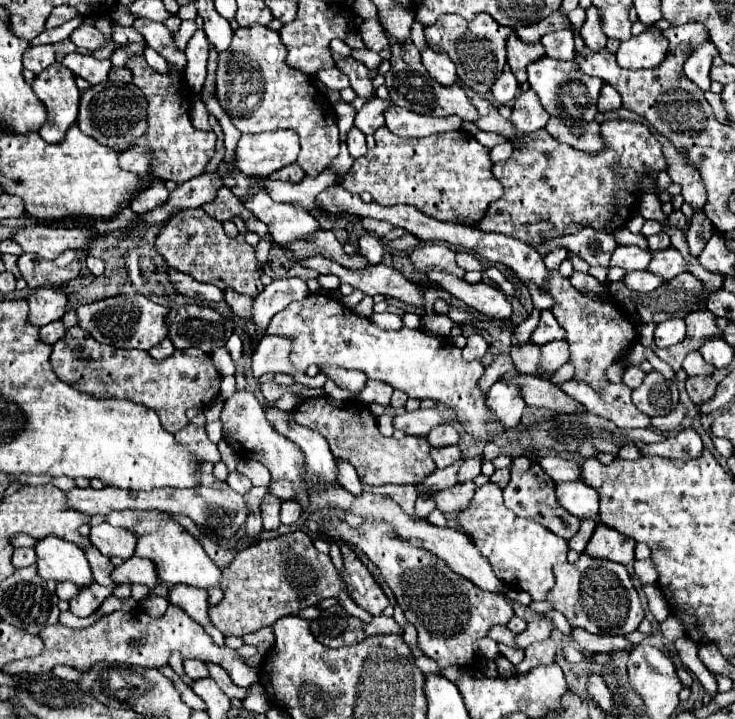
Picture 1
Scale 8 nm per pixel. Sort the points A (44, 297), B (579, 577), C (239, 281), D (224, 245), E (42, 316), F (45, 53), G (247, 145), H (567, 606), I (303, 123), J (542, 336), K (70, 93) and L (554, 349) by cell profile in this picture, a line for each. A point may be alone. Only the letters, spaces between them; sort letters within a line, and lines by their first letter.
A E
B H
C D
F
G
I
J
K
L

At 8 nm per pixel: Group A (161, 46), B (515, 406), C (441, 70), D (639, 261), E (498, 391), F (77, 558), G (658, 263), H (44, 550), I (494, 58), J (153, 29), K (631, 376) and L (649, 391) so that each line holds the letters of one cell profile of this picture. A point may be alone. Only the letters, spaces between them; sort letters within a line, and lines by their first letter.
A J
B E
C
D
F H
G
I
K
L

